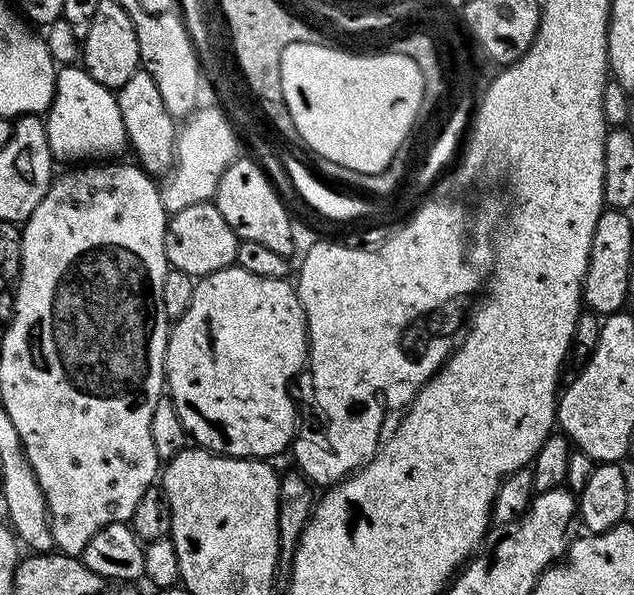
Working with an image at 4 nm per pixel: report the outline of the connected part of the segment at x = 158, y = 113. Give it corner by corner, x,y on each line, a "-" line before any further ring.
138,69
116,92
116,97
119,113
123,117
128,146
137,150
136,162
150,175
164,176
173,166
179,127
173,115
167,111
167,105
163,105
163,97
155,81
145,70

